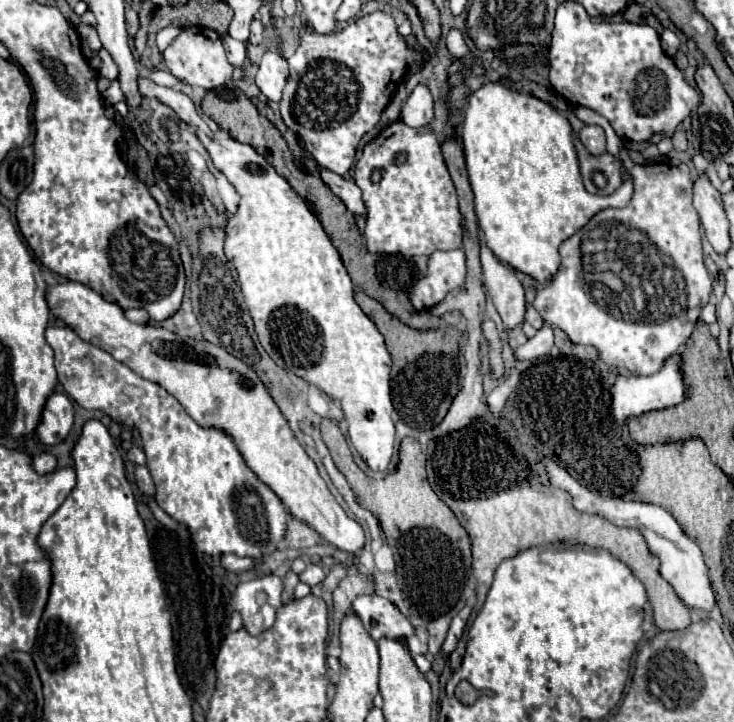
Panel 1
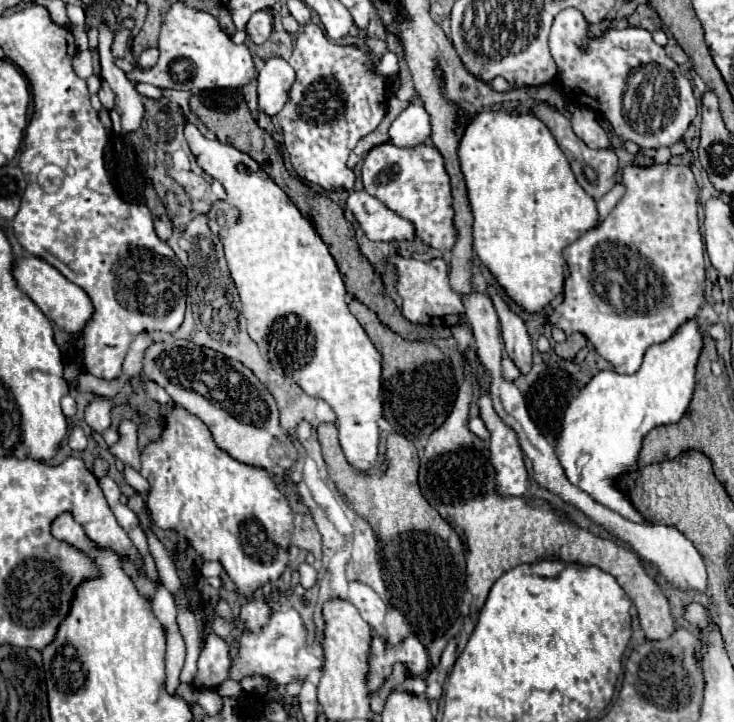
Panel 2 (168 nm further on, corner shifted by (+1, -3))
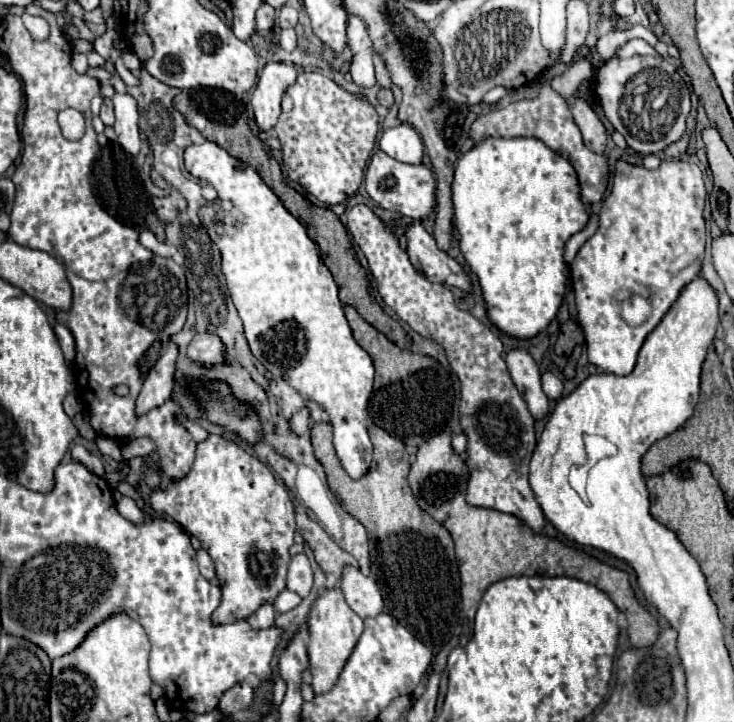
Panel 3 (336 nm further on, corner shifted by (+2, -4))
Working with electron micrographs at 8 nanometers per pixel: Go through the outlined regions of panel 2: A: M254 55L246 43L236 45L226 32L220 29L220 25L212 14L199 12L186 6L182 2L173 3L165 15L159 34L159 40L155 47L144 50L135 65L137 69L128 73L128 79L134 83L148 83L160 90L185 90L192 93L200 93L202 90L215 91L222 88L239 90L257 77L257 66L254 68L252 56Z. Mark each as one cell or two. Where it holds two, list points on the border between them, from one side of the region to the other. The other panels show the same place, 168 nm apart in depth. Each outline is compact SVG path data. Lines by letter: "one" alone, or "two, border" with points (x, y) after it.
A: two, border (156, 45), (159, 50), (157, 62), (147, 68), (137, 68)

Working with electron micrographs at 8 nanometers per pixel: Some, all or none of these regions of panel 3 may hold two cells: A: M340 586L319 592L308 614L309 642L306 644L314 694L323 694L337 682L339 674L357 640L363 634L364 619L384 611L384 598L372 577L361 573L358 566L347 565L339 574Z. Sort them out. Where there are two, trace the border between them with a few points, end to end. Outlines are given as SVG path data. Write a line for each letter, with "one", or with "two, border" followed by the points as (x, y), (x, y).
A: two, border (340, 586), (345, 602), (363, 619)

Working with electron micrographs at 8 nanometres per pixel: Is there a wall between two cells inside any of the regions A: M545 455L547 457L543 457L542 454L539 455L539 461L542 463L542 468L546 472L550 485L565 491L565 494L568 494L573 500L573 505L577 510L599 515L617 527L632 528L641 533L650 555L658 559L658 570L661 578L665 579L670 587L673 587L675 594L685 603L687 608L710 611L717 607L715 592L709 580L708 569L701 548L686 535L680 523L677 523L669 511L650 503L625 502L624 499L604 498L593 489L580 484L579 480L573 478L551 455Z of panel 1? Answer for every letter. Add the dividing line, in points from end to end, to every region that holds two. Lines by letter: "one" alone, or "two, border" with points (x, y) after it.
A: one

